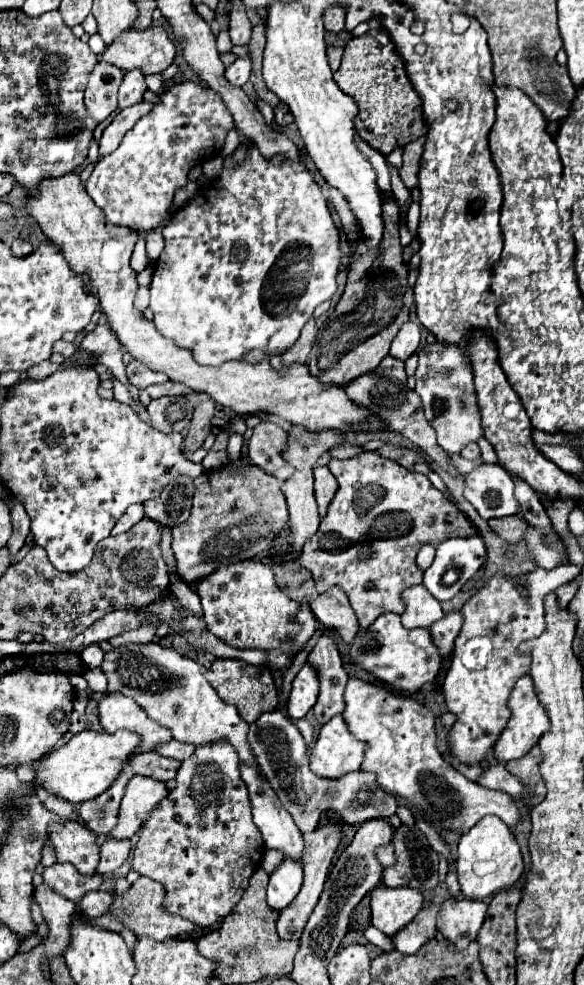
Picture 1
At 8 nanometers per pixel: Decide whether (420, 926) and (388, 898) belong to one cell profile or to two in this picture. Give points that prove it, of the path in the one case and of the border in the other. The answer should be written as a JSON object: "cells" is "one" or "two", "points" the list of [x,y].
{"cells":"two","points":[[392,938],[395,933],[409,925],[417,916],[417,913],[424,907]]}

